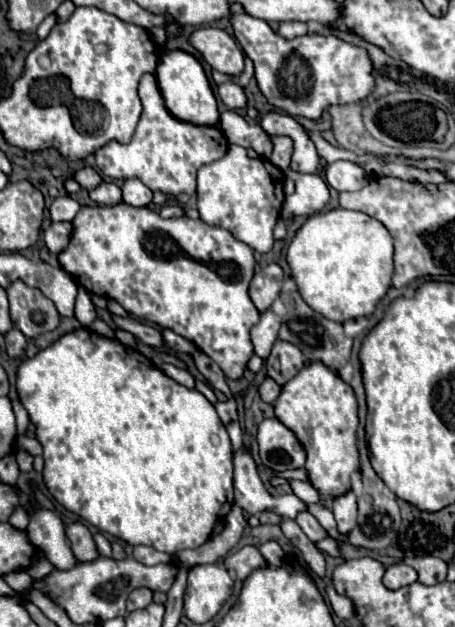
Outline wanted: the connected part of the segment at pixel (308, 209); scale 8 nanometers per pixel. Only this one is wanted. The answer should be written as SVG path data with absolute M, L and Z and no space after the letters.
M285 170L285 178L295 182L295 192L285 198L281 218L289 220L295 216L311 216L329 202L329 188L325 180L317 174L301 174L295 170Z

